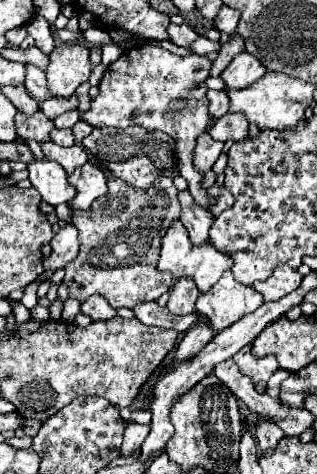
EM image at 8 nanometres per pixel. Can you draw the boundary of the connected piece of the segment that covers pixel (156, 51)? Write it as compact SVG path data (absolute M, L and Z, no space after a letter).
M144 44L144 46L136 46L126 50L114 64L110 64L104 72L104 78L100 82L100 94L92 100L90 110L80 114L80 120L84 120L86 124L100 128L100 126L112 126L112 128L128 128L128 126L142 126L146 130L162 130L168 136L172 136L175 141L176 156L178 159L178 170L180 174L188 180L188 188L190 194L194 196L194 200L208 208L208 194L206 190L200 186L202 182L202 174L194 170L192 166L192 150L196 144L196 138L208 128L206 124L210 122L210 114L208 114L208 98L206 98L206 84L204 80L208 78L212 62L206 56L186 56L180 58L160 46L152 46L152 44Z

